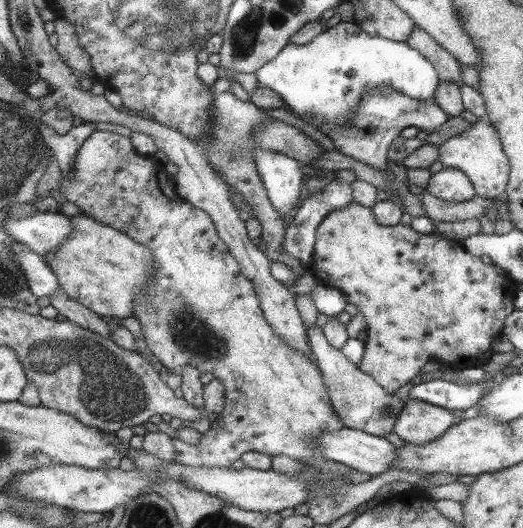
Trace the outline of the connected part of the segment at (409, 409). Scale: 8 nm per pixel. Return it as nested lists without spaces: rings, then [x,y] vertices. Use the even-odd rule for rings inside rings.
[[[406,399],[391,431],[405,443],[423,445],[444,435],[451,426],[453,416],[445,408],[421,400]]]

